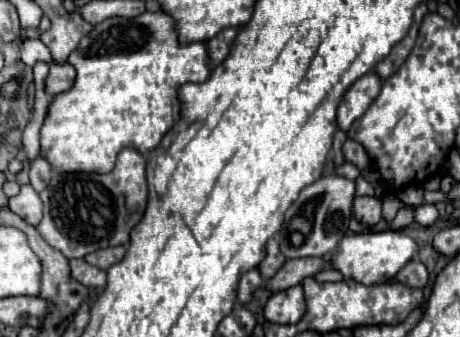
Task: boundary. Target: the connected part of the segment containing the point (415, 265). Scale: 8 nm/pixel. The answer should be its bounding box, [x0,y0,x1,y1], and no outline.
[397,260,429,288]

